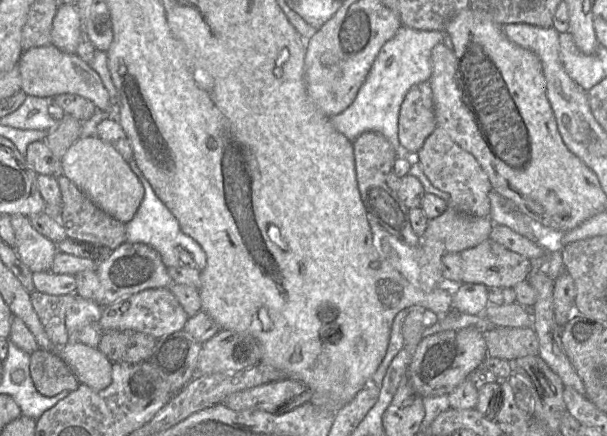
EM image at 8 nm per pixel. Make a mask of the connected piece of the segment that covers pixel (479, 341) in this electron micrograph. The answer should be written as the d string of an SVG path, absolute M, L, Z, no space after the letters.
M473 326L446 330L423 337L415 348L407 368L407 378L423 398L448 395L487 358L483 332Z

